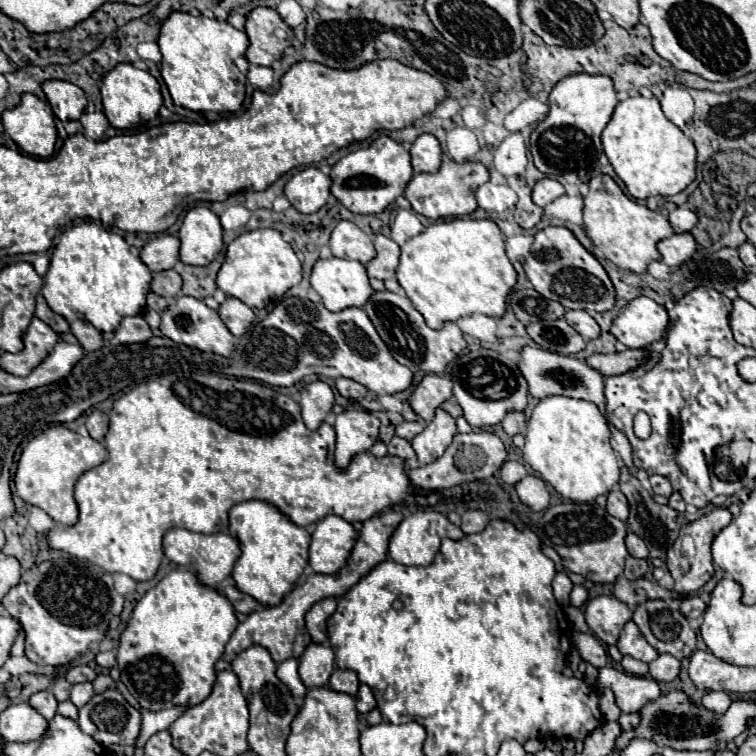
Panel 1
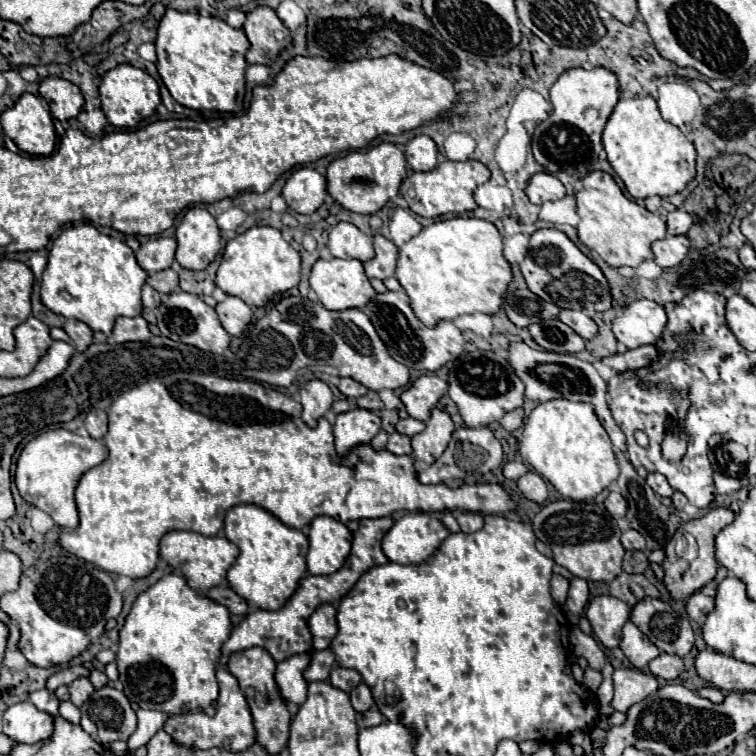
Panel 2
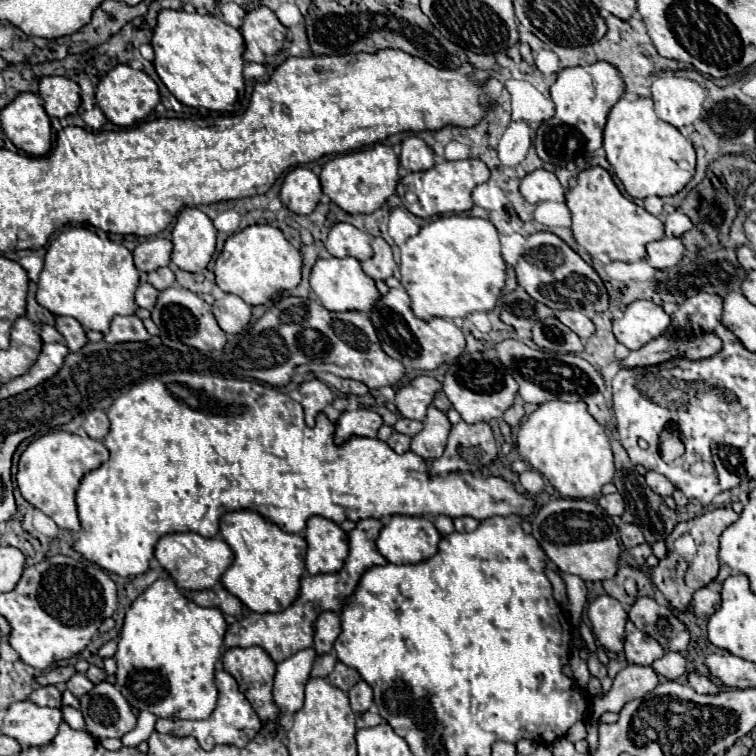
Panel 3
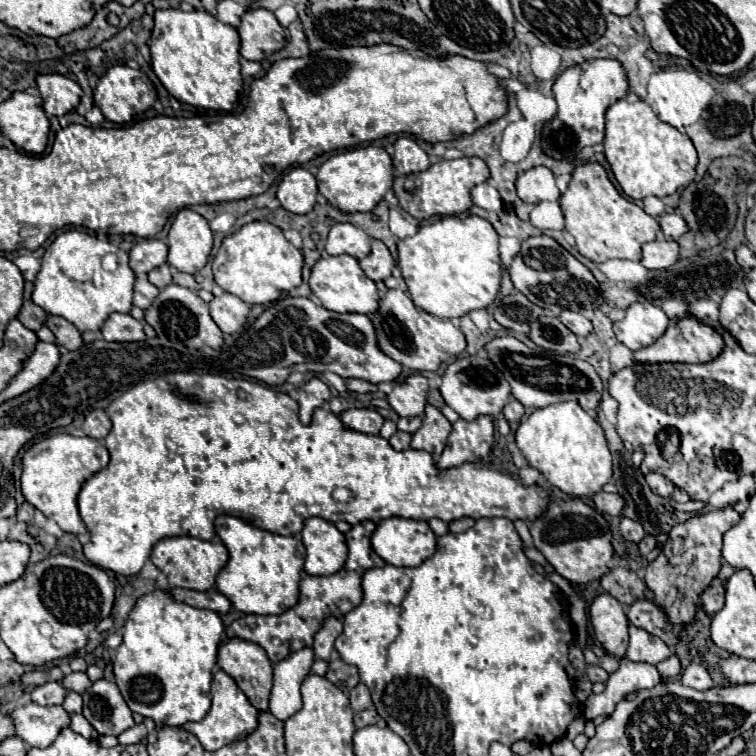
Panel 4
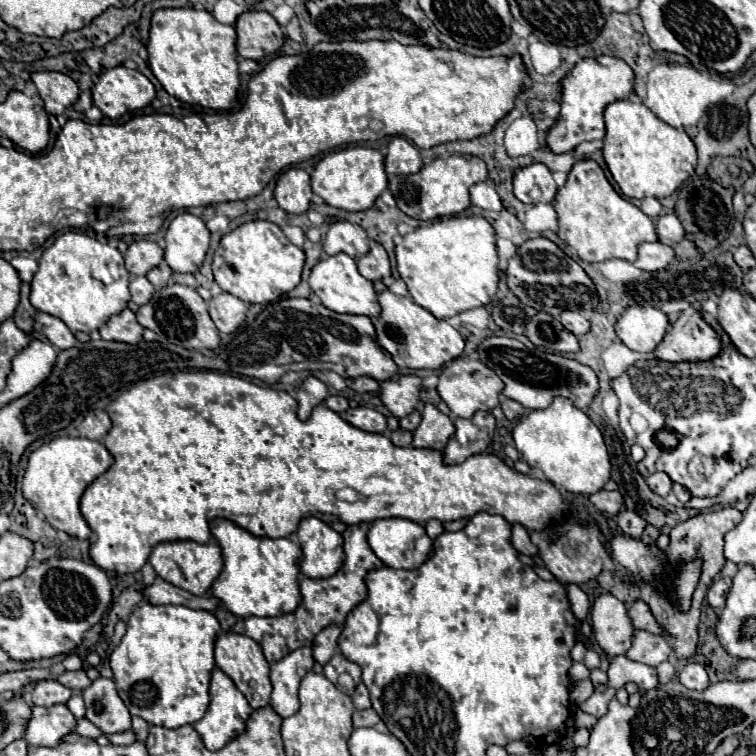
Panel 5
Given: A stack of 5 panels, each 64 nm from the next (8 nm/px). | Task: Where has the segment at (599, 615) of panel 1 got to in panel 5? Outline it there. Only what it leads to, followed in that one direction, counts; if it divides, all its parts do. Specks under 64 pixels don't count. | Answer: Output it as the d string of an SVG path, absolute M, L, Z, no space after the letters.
M600 594L592 606L590 618L594 638L610 658L628 652L632 646L634 626L624 602L612 594Z

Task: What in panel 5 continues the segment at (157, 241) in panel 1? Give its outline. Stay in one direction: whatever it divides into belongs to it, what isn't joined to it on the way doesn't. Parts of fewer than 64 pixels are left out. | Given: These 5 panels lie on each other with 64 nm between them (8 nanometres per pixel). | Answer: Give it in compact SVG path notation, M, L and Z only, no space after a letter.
M134 240L126 250L126 268L130 274L146 276L148 270L158 266L164 258L164 250L150 240Z

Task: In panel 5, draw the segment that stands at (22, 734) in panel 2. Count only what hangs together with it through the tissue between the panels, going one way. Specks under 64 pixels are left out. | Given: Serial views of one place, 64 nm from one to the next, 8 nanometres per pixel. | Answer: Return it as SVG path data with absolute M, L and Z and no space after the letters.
M58 704L52 708L32 708L32 718L26 726L26 740L32 746L48 746L54 748L64 740L64 736L72 734L76 728L76 718L68 710L68 706Z

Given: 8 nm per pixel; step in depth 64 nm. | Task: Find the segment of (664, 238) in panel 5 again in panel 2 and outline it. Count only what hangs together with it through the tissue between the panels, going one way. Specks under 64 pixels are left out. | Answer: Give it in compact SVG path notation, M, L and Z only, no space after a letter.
M676 208L674 212L670 212L666 216L666 224L668 224L668 234L686 234L692 226L692 216L684 210L684 208Z

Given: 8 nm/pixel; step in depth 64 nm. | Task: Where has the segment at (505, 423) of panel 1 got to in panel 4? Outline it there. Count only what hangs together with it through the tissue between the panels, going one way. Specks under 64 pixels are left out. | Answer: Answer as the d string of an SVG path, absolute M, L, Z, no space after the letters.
M510 400L510 402L504 406L502 414L504 414L504 418L506 418L508 422L520 422L520 418L524 416L524 406L522 406L518 400Z

